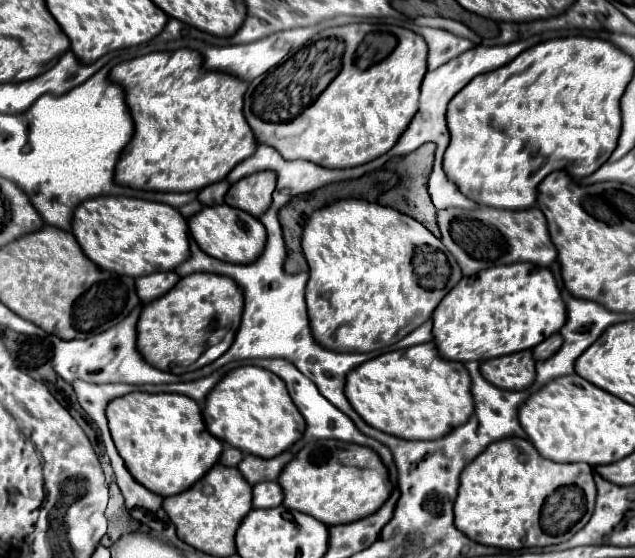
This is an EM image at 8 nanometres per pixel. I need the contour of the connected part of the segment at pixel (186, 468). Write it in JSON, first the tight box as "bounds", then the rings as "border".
{"bounds":[107,393,223,497],"border":[[[129,393],[107,405],[111,437],[129,473],[161,497],[177,495],[197,483],[219,459],[223,445],[203,423],[199,405],[177,393]]]}

